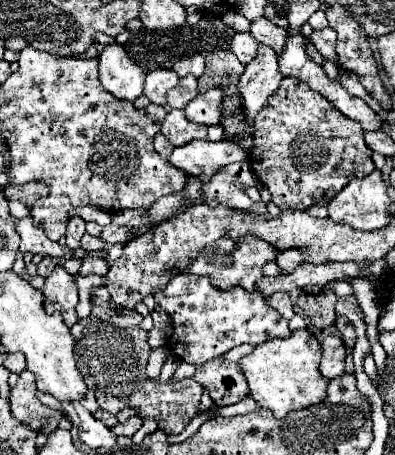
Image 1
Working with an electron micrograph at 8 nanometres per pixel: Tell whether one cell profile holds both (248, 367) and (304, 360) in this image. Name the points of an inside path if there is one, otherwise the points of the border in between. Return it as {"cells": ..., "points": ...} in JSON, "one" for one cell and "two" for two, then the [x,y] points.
{"cells":"one","points":[[277,359]]}

